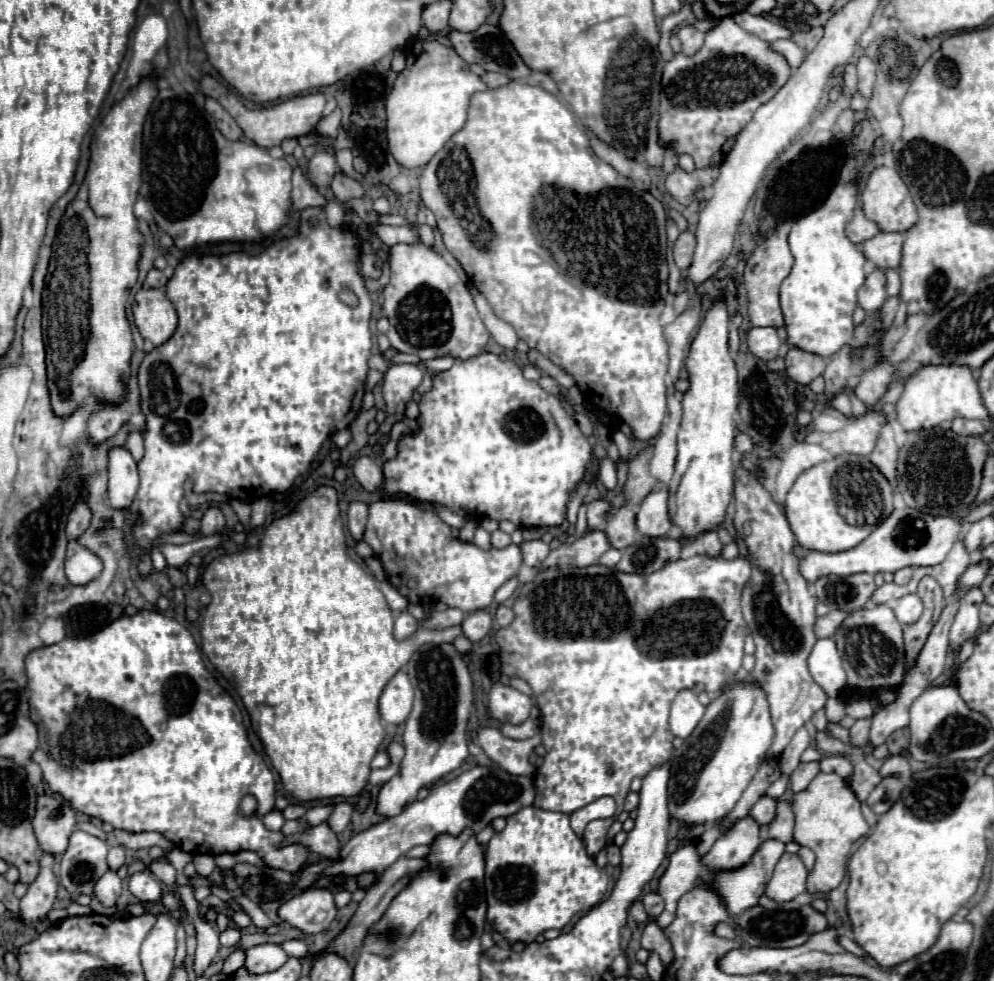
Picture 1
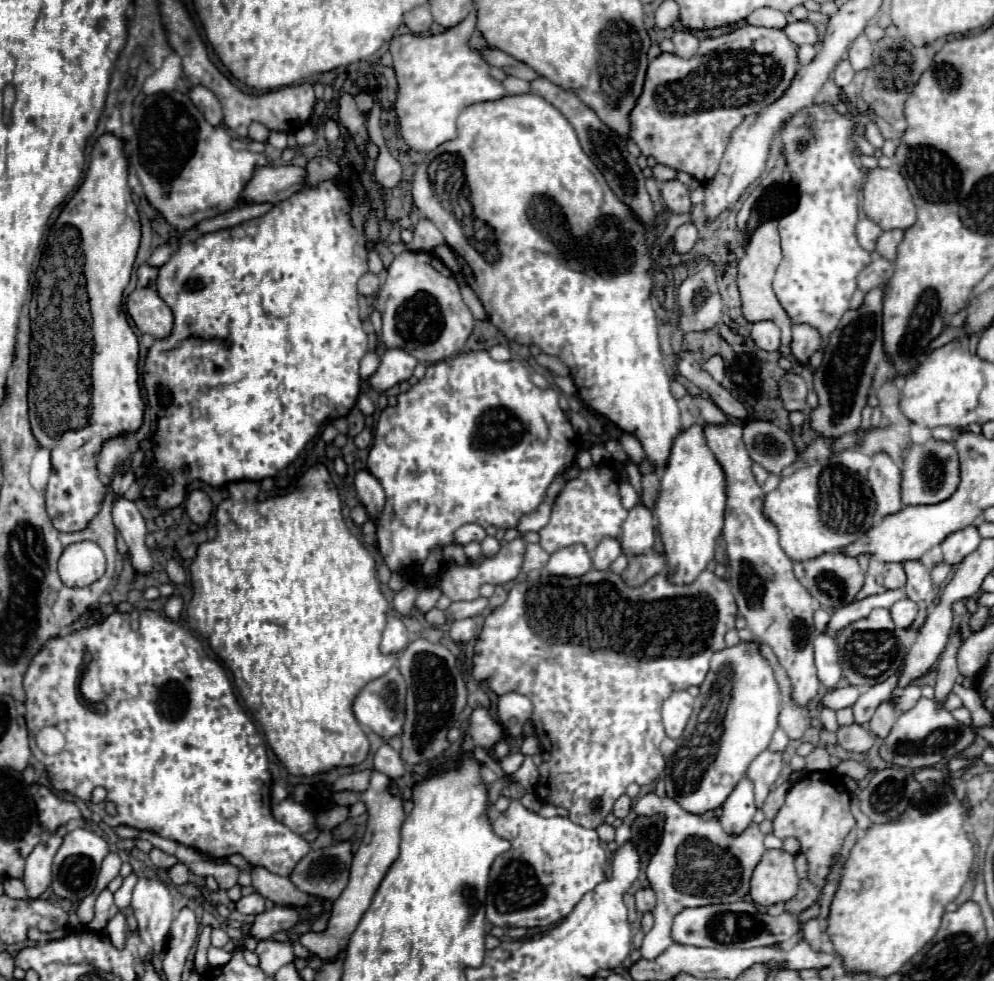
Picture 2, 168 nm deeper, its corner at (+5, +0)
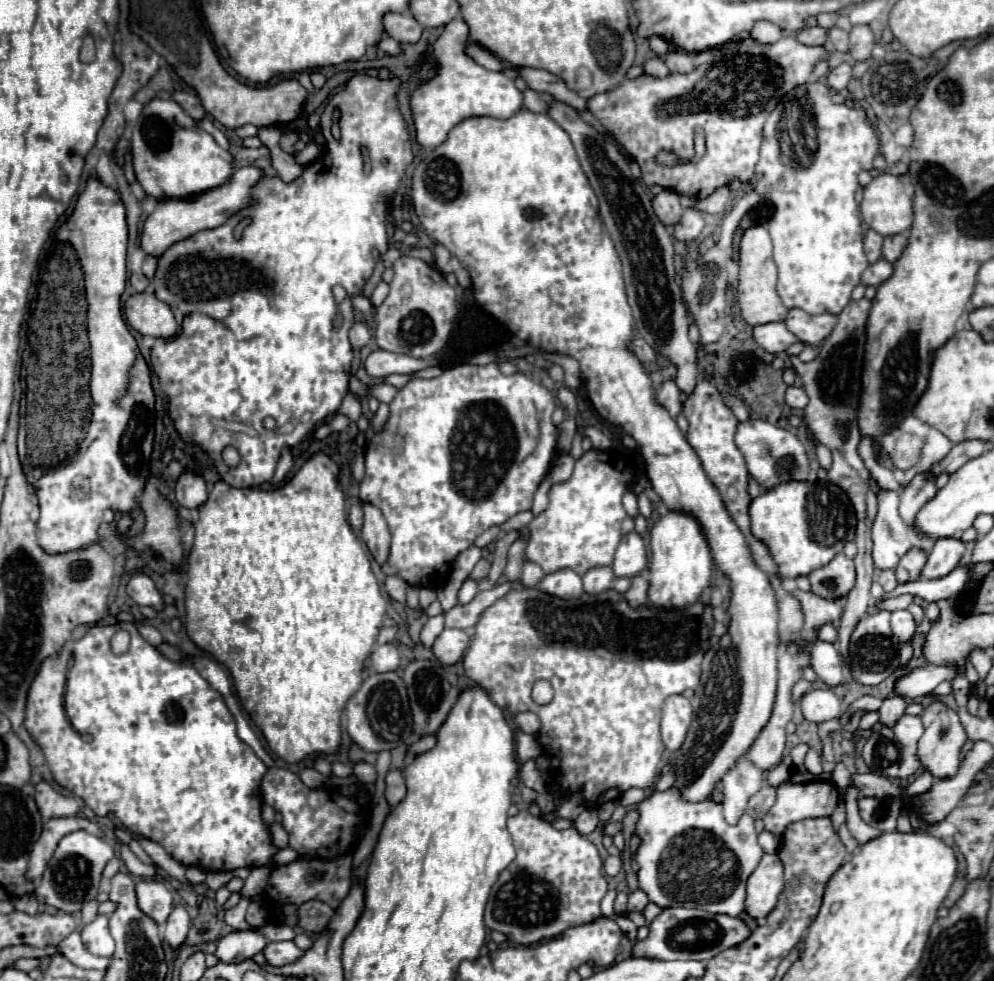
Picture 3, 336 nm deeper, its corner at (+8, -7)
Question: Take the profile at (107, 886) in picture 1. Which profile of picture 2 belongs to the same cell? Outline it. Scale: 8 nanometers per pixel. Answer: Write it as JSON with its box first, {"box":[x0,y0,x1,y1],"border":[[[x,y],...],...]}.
{"box":[87,888,119,932],"border":[[[105,888],[105,890],[99,894],[97,902],[95,902],[95,916],[93,916],[93,920],[87,924],[87,928],[91,928],[91,932],[103,932],[105,926],[107,926],[107,922],[109,922],[117,912],[119,912],[119,908],[117,908],[115,902],[113,902],[113,894]]]}

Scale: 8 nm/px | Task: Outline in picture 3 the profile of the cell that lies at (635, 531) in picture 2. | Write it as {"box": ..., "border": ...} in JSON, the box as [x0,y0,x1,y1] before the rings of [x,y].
{"box":[614,531,648,577],"border":[[[630,531],[628,535],[622,535],[622,541],[614,555],[614,575],[616,577],[634,577],[642,569],[646,569],[648,555],[642,541],[642,535],[636,531]]]}

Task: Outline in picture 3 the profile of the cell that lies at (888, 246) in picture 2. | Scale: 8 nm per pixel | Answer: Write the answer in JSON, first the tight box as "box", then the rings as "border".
{"box":[882,235,906,263],"border":[[[890,235],[890,237],[884,237],[884,245],[882,245],[882,257],[890,263],[894,263],[900,253],[904,251],[906,247],[906,237],[904,235]]]}

